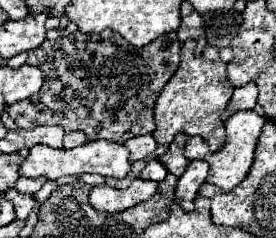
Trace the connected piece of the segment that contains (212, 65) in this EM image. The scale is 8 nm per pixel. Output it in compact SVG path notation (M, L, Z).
M186 40L182 44L180 66L156 100L156 114L154 114L156 130L152 132L152 136L158 144L170 144L174 136L180 132L188 136L202 136L208 142L210 150L216 152L226 142L224 122L220 116L226 110L228 100L232 98L234 86L226 78L226 64L220 60L218 50L206 46L204 52L196 56L194 48L196 48L194 40Z

